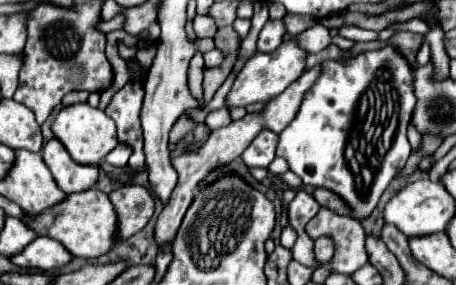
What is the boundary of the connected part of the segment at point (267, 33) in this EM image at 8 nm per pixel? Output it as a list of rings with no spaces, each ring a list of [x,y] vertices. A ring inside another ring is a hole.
[[[268,21],[264,25],[264,29],[260,31],[260,37],[258,37],[258,51],[260,53],[270,53],[270,51],[276,51],[278,45],[282,45],[282,35],[286,33],[282,21]]]

